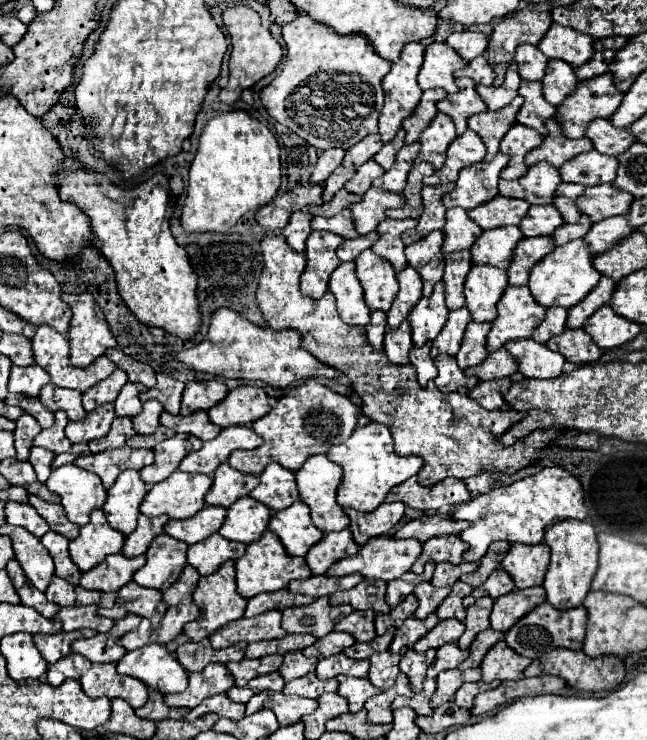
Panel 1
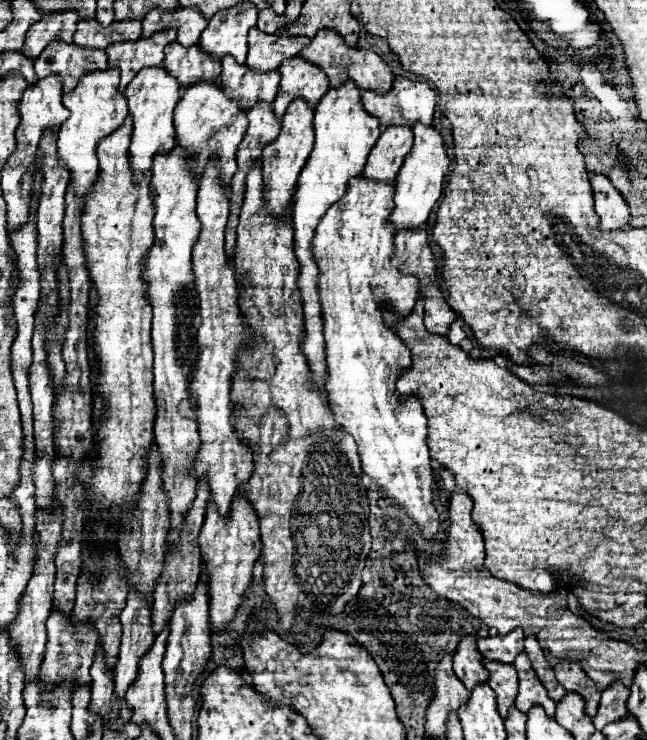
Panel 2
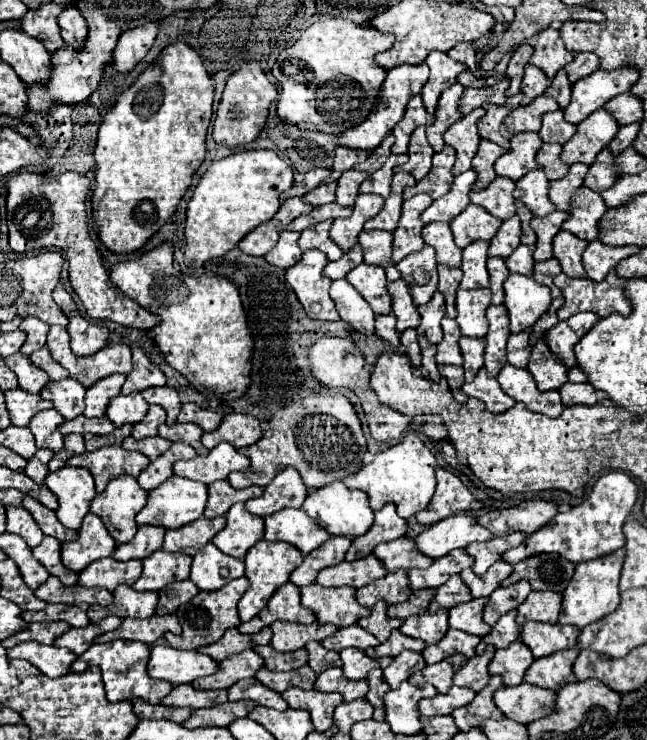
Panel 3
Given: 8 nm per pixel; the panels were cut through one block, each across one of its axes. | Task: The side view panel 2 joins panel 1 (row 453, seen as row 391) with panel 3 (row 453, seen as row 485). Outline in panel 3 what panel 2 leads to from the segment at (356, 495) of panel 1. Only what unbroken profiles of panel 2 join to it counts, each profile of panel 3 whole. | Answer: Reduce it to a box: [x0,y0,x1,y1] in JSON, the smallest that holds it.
[342,432,436,520]

